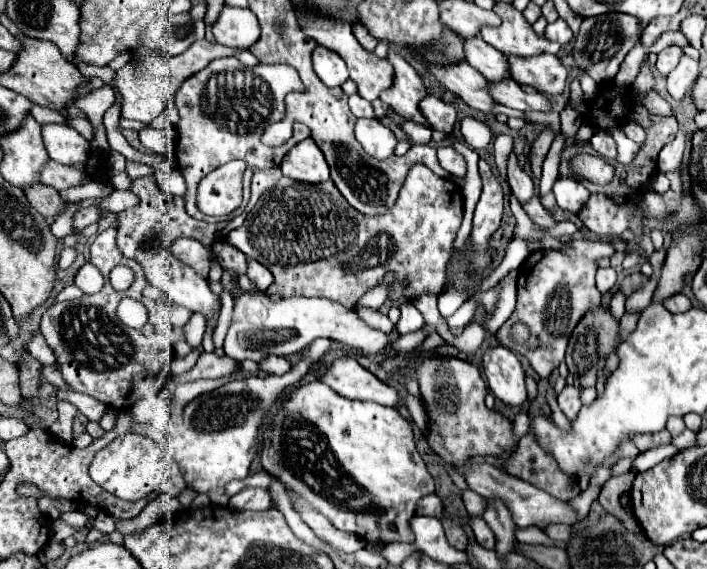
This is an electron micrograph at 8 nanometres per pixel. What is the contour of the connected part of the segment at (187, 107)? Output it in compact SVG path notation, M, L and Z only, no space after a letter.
M235 57L213 59L205 69L191 75L181 89L177 91L177 109L179 109L179 145L177 145L177 163L187 183L185 193L185 207L187 213L197 220L212 221L201 213L195 205L195 189L201 177L209 171L221 167L231 159L245 159L249 169L243 175L243 205L227 217L214 218L218 223L236 217L245 209L249 199L249 185L251 185L251 169L255 167L271 167L281 163L287 151L297 145L299 141L309 137L309 129L303 123L295 123L291 139L279 147L269 147L261 143L261 135L267 123L281 121L285 116L285 95L293 89L301 87L299 75L289 65L255 65L245 67Z

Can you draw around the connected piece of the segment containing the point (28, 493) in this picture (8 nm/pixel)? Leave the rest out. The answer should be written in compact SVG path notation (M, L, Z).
M19 483L17 493L19 493L21 497L35 497L35 499L43 497L43 491L41 491L37 485L33 485L33 483Z

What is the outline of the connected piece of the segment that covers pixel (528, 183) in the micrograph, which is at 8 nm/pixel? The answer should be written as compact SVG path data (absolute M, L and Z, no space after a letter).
M509 155L509 165L507 165L507 177L509 177L509 185L513 195L517 197L519 205L525 205L533 195L535 195L535 187L531 177L517 165L515 155Z

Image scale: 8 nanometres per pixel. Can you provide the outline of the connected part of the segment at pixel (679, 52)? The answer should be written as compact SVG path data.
M669 45L667 49L663 49L659 53L659 59L657 59L655 67L657 67L657 71L661 75L669 75L677 67L677 63L679 63L681 57L683 57L683 49L677 47L677 45Z

